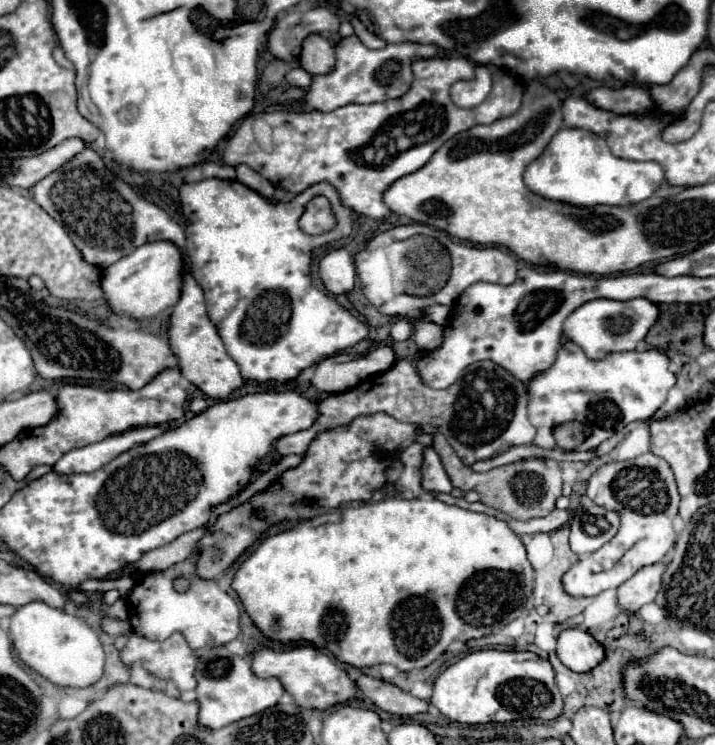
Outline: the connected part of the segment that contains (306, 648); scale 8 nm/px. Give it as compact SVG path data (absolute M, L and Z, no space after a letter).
M311 644L275 650L275 648L257 648L251 652L251 670L259 678L281 678L285 690L293 696L295 704L301 708L325 710L337 702L347 702L355 698L353 680L343 668L339 668L329 656L317 650Z

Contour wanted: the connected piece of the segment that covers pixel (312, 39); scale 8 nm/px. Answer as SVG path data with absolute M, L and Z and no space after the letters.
M311 34L309 38L305 38L301 52L301 68L307 70L311 76L329 74L335 68L333 46L319 34Z

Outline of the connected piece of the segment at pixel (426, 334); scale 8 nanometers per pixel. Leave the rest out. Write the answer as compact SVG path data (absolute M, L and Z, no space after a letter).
M417 320L415 322L415 344L419 346L419 350L431 352L437 350L443 342L443 326L437 326L433 322L425 322L425 320Z

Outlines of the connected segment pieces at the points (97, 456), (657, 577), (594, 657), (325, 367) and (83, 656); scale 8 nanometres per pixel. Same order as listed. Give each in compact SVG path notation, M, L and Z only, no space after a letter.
M145 426L145 428L133 428L123 434L109 436L95 444L87 444L83 448L77 448L77 450L71 450L69 454L65 454L55 464L55 472L81 474L81 472L99 470L101 466L109 464L113 458L127 452L129 448L133 448L137 444L147 444L153 438L161 436L163 432L165 432L165 428L161 428L161 426Z
M665 562L645 566L635 576L631 576L625 584L621 584L619 590L617 590L621 608L625 612L633 614L641 606L653 602L657 592L661 590L661 578L665 574L665 568L667 568Z
M579 628L563 630L557 636L557 658L573 672L589 672L601 658L605 658L603 646L587 632Z
M379 346L363 356L335 354L321 360L315 368L311 384L321 392L345 392L365 378L389 370L395 362L395 352L389 346Z
M41 600L27 602L13 612L9 634L19 658L57 686L85 688L103 674L105 654L97 632L83 618L71 616L61 608L51 608Z

